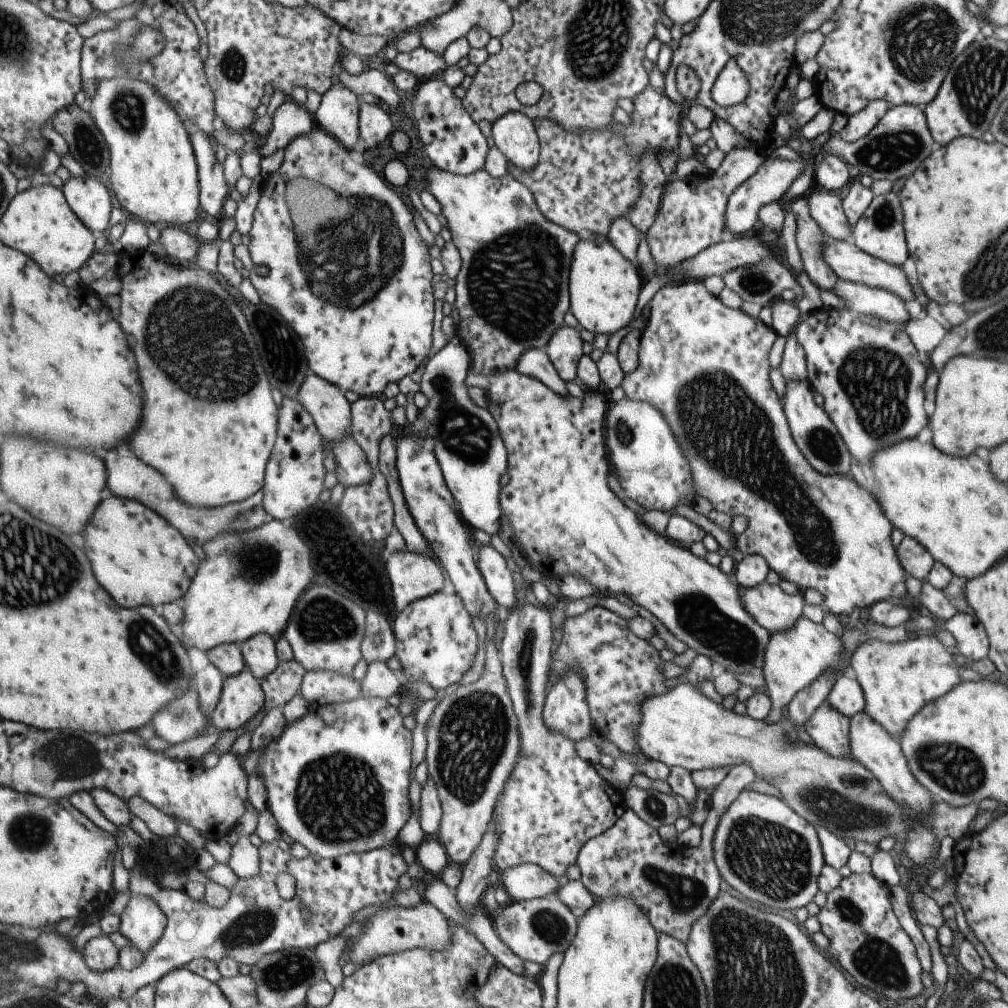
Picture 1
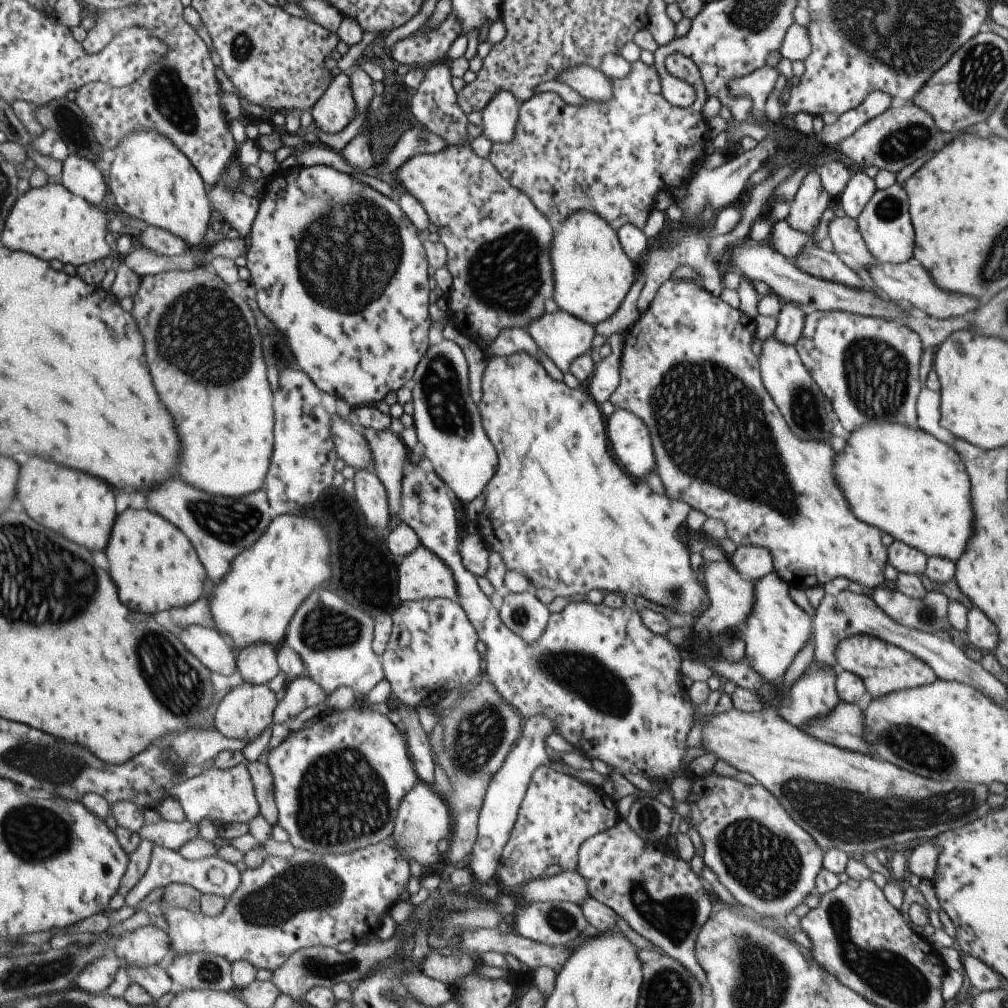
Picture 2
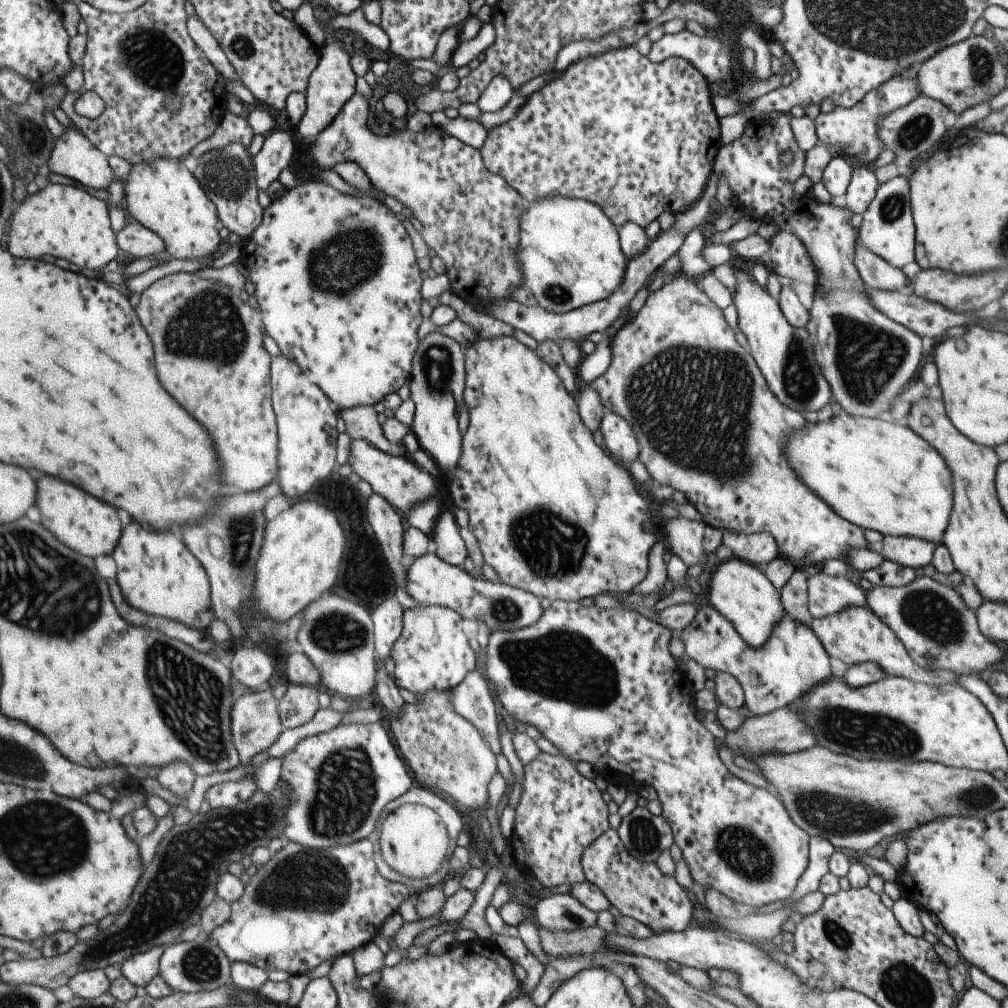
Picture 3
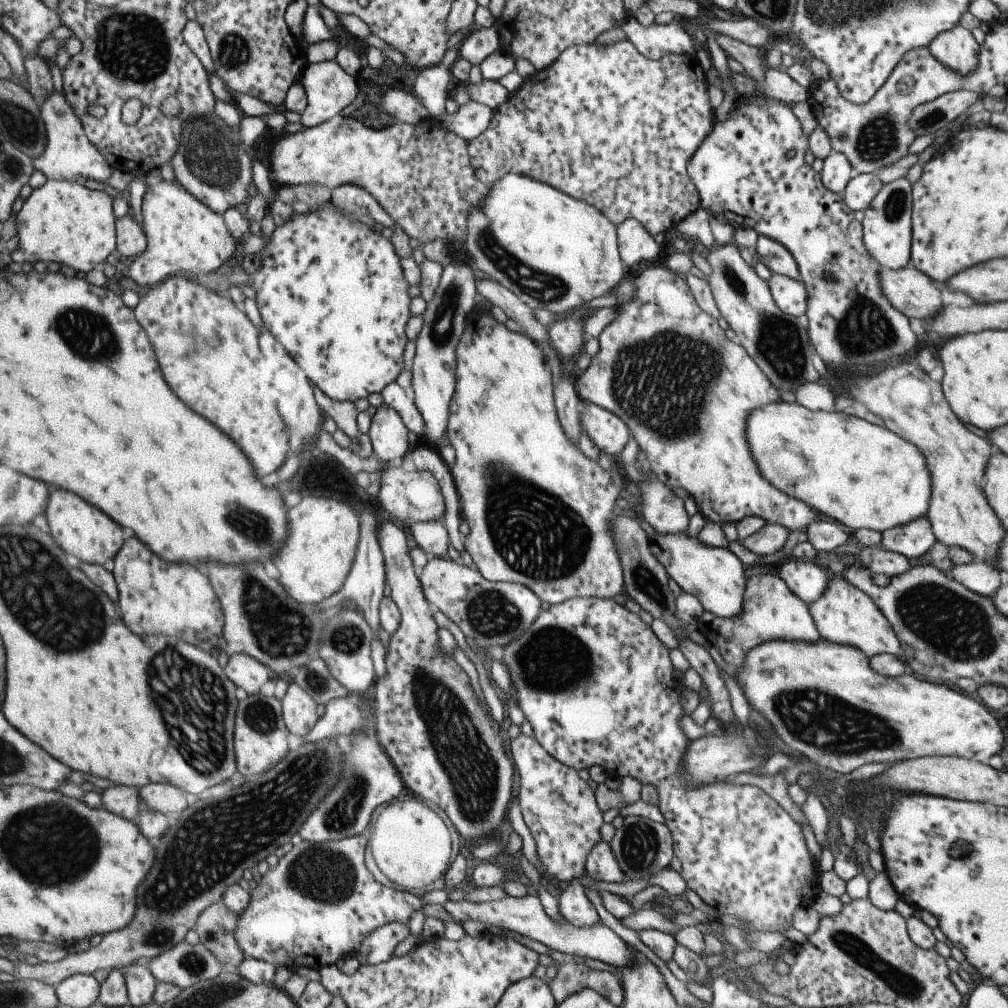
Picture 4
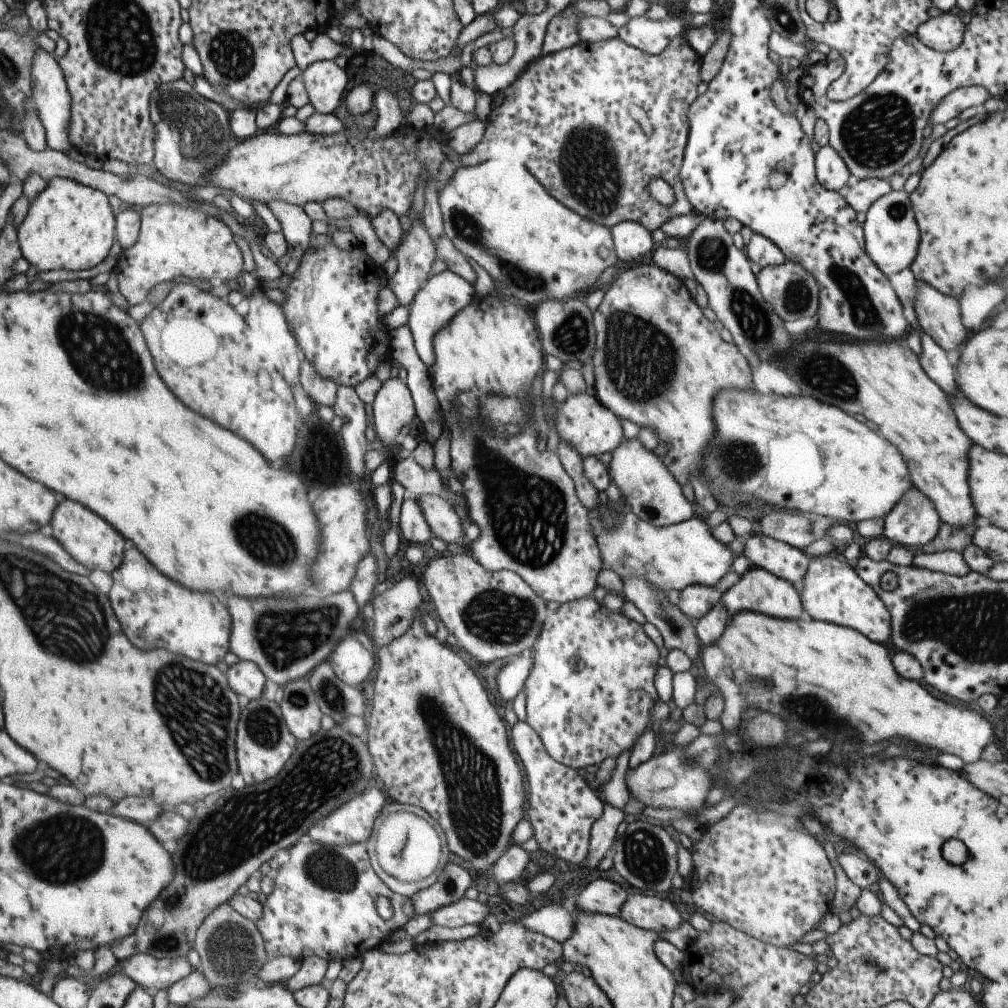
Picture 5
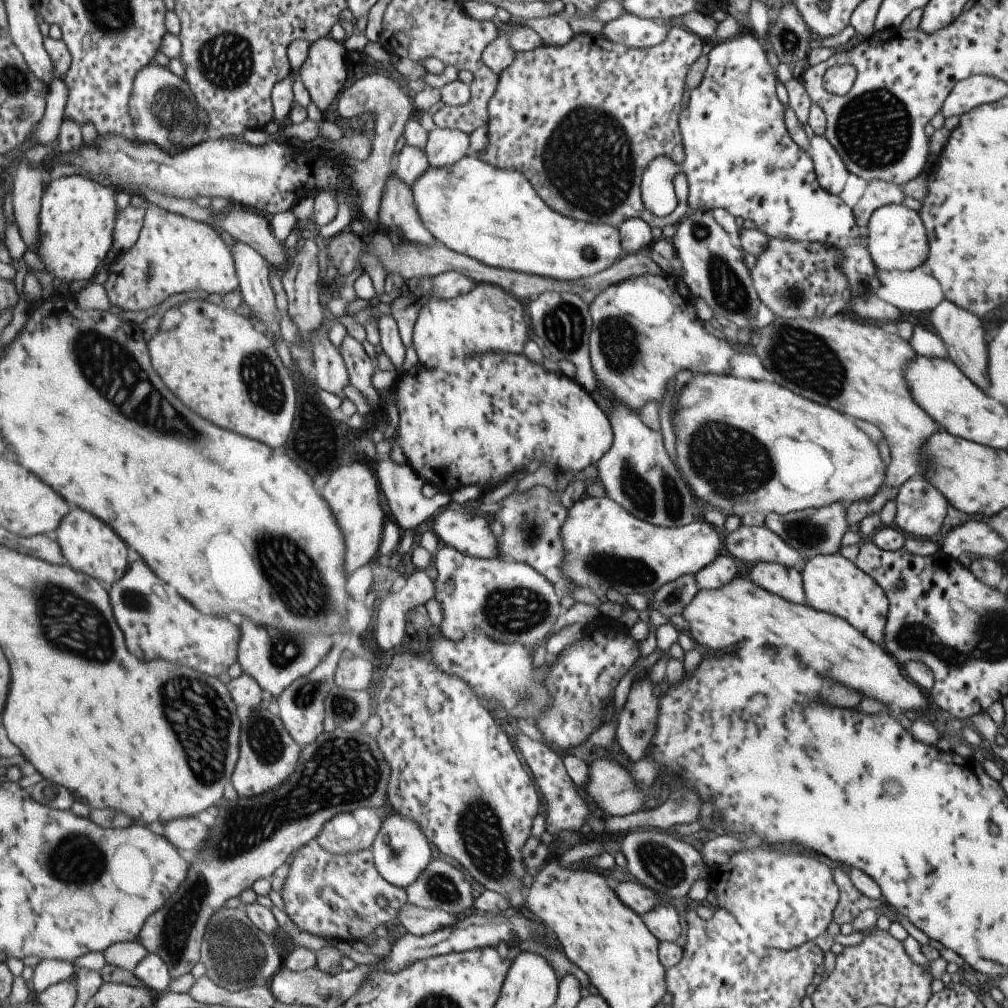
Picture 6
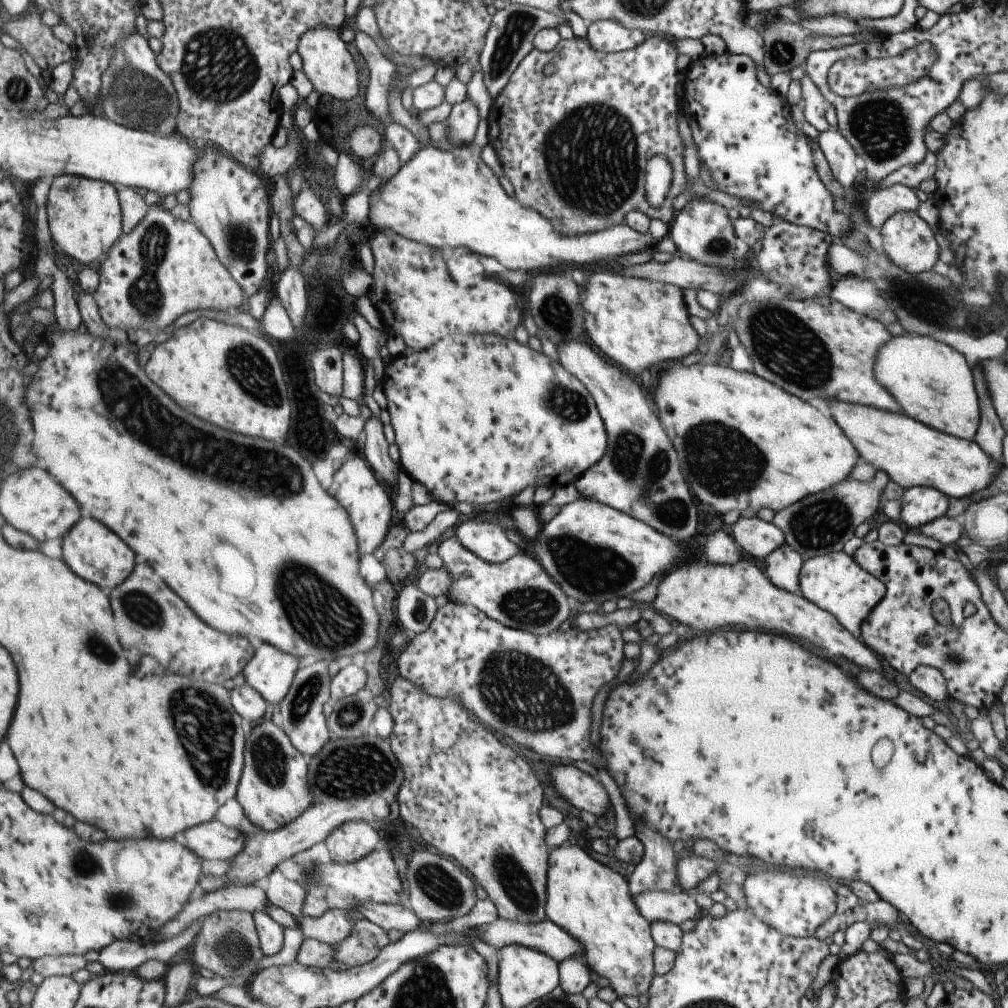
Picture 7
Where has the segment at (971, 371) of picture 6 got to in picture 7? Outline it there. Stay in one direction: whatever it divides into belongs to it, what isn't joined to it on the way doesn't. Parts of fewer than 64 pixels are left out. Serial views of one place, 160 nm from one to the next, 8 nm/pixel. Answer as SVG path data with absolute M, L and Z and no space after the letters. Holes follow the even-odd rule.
M973 364L971 366L972 375L974 378L974 389L978 396L978 407L980 417L974 435L969 441L973 441L983 454L986 454L990 459L997 463L1002 460L1002 436L1004 434L1003 427L1000 425L999 419L992 409L991 399L987 392L984 379L980 369Z

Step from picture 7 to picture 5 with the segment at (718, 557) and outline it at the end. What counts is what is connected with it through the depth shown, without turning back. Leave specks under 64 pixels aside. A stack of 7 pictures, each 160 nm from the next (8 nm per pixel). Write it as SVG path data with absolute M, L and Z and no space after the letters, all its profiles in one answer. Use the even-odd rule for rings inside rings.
M727 571L714 587L707 585L691 585L680 590L678 609L686 614L693 622L703 616L718 600L721 595L738 581L732 571Z

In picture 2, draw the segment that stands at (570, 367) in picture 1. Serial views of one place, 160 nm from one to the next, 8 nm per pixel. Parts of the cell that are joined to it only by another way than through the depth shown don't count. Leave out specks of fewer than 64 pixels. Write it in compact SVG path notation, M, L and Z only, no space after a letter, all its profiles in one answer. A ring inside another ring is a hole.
M558 309L556 312L543 311L542 315L528 320L526 333L533 339L536 347L541 349L562 373L567 373L571 361L576 356L589 352L592 348L593 326L568 312Z

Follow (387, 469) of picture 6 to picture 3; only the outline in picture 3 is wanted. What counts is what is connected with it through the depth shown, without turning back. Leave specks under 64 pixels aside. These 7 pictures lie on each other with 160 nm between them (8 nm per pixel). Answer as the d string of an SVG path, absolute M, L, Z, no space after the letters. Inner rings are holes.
M441 511L436 518L430 538L435 544L435 554L443 561L461 566L463 558L468 557L460 529L454 517L447 511Z

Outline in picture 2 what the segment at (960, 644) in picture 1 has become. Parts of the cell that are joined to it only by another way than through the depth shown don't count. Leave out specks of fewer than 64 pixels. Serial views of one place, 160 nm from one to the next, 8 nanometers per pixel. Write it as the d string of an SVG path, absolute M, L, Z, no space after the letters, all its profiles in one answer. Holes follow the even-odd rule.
M973 605L966 612L966 627L959 636L975 650L994 650L998 641L998 630L985 614Z

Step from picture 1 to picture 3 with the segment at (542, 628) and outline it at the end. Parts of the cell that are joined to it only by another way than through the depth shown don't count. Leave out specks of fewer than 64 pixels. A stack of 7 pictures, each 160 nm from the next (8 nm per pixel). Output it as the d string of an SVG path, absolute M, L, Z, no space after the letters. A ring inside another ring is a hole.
M425 553L411 562L406 570L405 588L413 600L454 610L462 619L481 620L493 631L516 631L529 626L541 616L539 598L501 581L489 581L467 573L461 566L443 562L435 553ZM542 751L523 765L523 793L511 822L510 849L514 868L539 881L544 888L584 880L580 865L583 849L608 829L606 804L591 779L579 773L561 755Z

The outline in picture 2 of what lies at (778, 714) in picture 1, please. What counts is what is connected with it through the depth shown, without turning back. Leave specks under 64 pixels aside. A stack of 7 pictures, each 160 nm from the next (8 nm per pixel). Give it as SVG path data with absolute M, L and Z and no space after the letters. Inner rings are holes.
M775 571L768 572L761 578L758 578L752 584L753 604L750 613L746 619L739 625L737 634L738 638L744 642L744 657L747 659L748 665L762 676L766 681L779 682L787 667L790 666L792 660L797 656L800 648L813 636L809 629L810 619L800 610L789 597L787 593L788 584L775 574Z

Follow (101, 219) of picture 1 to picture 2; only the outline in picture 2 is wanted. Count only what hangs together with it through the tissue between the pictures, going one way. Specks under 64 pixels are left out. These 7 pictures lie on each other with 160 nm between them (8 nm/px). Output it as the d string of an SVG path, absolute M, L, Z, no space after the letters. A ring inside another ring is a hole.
M71 153L62 165L62 183L75 196L87 199L95 206L101 206L110 186L95 161Z

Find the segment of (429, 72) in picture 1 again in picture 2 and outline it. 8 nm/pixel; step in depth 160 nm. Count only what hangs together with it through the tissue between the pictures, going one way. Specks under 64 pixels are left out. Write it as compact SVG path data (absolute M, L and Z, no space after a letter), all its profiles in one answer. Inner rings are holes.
M451 10L439 24L432 27L422 25L422 27L412 33L412 35L397 40L390 48L390 54L393 60L396 60L398 64L417 64L415 67L425 69L430 64L445 61L449 46L451 46L451 43L461 30L462 26Z

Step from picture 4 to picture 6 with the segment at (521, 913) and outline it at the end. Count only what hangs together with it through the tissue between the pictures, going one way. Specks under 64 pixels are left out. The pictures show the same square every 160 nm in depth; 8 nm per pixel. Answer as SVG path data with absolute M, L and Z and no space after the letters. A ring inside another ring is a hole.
M405 901L396 912L394 924L403 926L407 933L423 936L438 928L452 925L459 920L460 916L459 913L448 913L438 908L416 907Z

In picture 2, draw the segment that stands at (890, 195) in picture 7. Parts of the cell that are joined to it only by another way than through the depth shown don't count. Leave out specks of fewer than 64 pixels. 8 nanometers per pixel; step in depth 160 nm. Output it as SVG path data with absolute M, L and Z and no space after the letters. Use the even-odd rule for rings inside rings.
M860 170L849 177L835 203L841 207L847 217L855 220L876 189L874 179Z

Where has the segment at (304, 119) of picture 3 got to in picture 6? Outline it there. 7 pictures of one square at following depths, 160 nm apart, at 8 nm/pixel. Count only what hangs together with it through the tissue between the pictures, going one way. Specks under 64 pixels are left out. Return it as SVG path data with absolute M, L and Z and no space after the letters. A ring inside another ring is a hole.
M319 37L309 42L307 56L298 69L297 78L321 113L319 122L325 122L327 108L342 90L341 84L345 82L345 53L342 42Z

